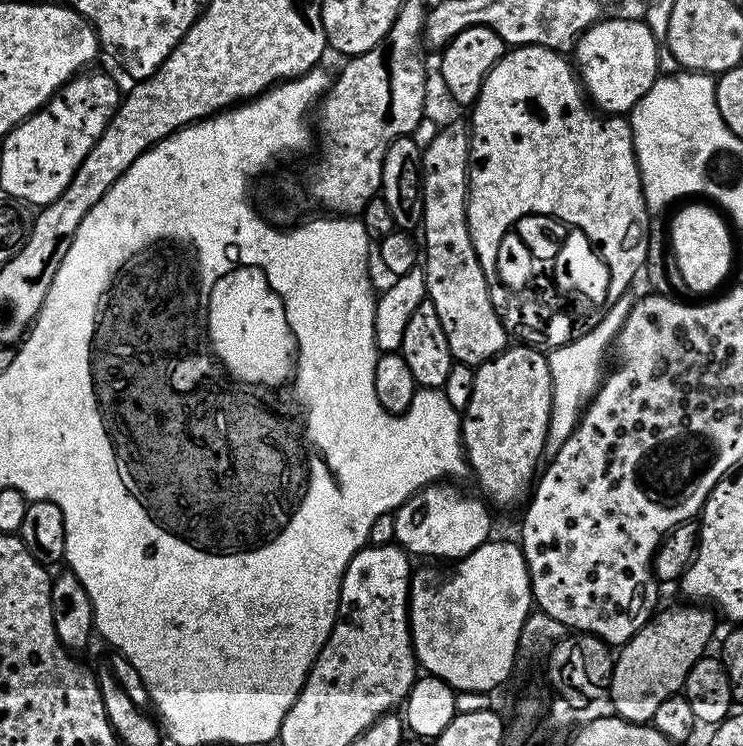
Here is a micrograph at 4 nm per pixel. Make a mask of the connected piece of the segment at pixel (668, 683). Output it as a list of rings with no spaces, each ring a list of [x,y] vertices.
[[[704,606],[688,607],[692,608],[657,611],[648,624],[615,653],[610,685],[611,711],[615,715],[635,724],[649,723],[654,710],[658,710],[666,698],[677,695],[683,689],[686,674],[690,674],[694,662],[709,651],[713,613]]]

